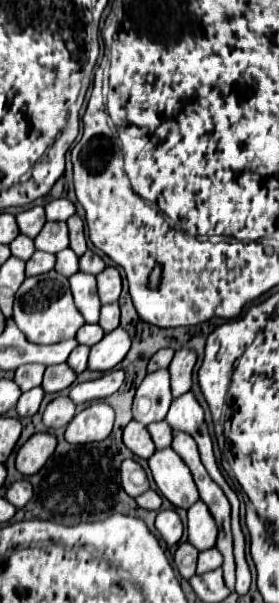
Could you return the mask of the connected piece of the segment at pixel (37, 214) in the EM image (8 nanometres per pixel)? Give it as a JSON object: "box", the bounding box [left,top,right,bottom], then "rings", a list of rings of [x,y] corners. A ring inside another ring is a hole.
{"box":[17,206,47,238],"rings":[[[33,206],[33,208],[17,214],[19,230],[21,230],[21,234],[25,234],[29,238],[35,238],[41,232],[41,228],[45,226],[45,222],[47,222],[47,218],[45,218],[43,206]]]}

